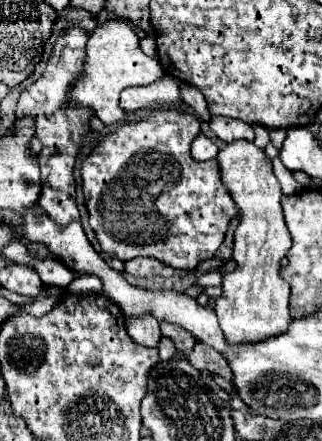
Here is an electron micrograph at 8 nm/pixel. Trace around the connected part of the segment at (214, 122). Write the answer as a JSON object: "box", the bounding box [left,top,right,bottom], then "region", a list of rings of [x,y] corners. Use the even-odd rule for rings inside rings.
{"box":[210,117,254,143],"region":[[[212,117],[210,119],[210,129],[224,141],[224,143],[232,143],[238,139],[244,141],[254,141],[254,131],[252,125],[238,121],[238,119],[230,119],[230,117]]]}

